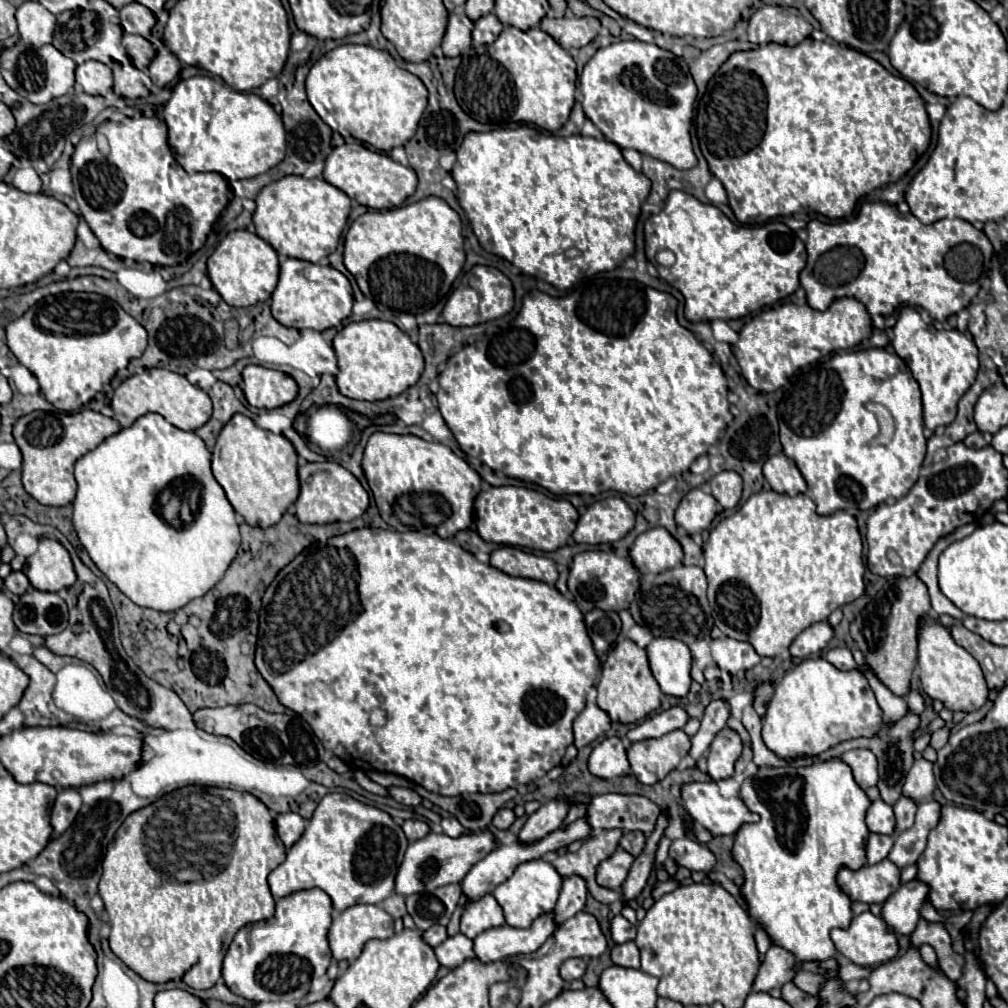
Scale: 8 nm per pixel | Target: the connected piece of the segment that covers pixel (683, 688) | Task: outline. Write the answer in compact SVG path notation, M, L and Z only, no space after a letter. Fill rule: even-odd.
M653 639L647 645L651 673L665 695L685 697L691 685L691 651L677 639Z

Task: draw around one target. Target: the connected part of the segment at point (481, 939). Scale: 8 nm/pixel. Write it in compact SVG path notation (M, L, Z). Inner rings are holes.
M555 913L539 915L531 927L515 929L509 925L491 927L473 939L475 943L475 957L483 963L497 961L511 955L527 955L537 951L557 929Z

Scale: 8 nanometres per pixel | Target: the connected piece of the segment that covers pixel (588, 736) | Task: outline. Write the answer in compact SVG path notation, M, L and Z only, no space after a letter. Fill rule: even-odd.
M589 697L587 707L575 719L573 727L575 727L575 747L581 749L581 747L593 743L595 739L603 737L609 731L609 727L611 727L611 719L609 719L609 715L603 709L597 707L595 699Z

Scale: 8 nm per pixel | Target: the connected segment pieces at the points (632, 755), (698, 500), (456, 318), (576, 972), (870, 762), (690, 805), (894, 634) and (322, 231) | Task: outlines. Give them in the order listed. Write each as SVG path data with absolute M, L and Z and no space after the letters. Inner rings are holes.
M675 729L657 739L633 743L627 757L635 777L645 785L653 785L679 765L679 761L689 753L689 747L689 735L683 729Z
M701 487L691 489L679 503L675 511L675 521L689 533L705 531L717 513L717 501L711 493Z
M475 265L471 271L467 271L461 277L459 287L451 293L443 307L443 319L447 325L453 327L473 327L479 323L487 323L493 319L503 317L509 313L513 307L513 287L511 281L497 271L495 267L485 267L485 265Z
M567 959L563 965L561 965L561 977L571 983L575 979L581 979L583 973L587 971L587 963L583 959Z
M853 749L841 755L841 759L845 763L849 763L849 767L853 769L853 775L857 779L857 783L861 783L861 787L873 787L877 785L879 777L877 777L877 757L869 751L869 749Z
M715 781L681 785L681 799L695 825L707 829L713 837L735 835L741 823L757 821L757 815L739 797L721 797Z
M917 575L893 577L851 623L851 637L857 649L863 653L865 663L897 697L905 697L911 691L911 675L917 661L917 619L929 611L931 603L927 587L917 579Z
M287 175L263 187L255 203L255 233L279 255L311 263L317 263L337 249L351 211L351 200L343 191L323 179L305 179L297 175Z

